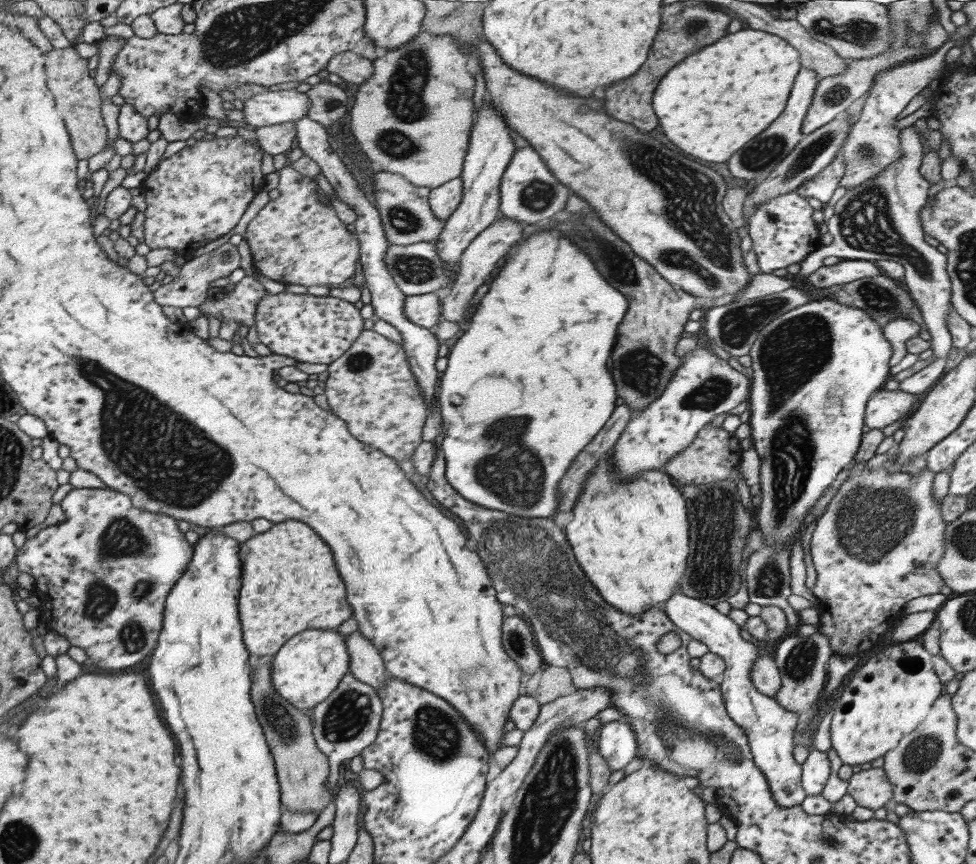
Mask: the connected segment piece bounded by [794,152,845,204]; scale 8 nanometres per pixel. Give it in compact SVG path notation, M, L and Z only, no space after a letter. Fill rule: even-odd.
M837 153L834 159L815 176L798 186L794 191L803 198L815 198L821 203L829 202L845 172L844 156Z

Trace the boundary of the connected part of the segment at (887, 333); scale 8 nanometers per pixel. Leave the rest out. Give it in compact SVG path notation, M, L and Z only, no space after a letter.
M896 318L890 320L883 328L883 338L889 343L891 356L889 366L895 366L897 362L907 354L905 341L918 334L920 326L912 320L906 318Z

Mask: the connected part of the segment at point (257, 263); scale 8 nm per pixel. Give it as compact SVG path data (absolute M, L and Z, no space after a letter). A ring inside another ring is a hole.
M287 164L278 171L279 191L275 200L268 201L246 225L244 240L247 242L254 271L273 282L299 284L299 286L326 286L328 289L339 286L355 274L359 243L353 230L342 223L330 205L323 205L315 193L316 184L309 177L299 174Z

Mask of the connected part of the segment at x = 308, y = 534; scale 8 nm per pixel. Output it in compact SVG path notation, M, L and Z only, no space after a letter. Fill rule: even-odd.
M284 520L238 547L242 566L237 612L242 641L253 657L275 654L293 634L307 628L335 630L351 617L345 586L327 544L305 524Z

